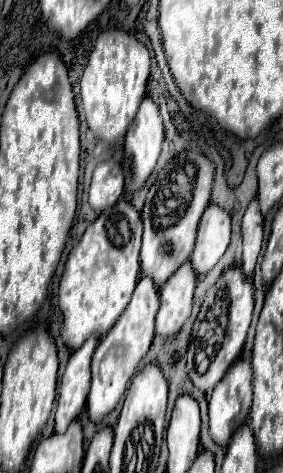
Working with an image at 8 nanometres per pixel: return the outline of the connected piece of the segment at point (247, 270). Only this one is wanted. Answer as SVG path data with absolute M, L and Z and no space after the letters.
M253 198L243 214L243 262L241 262L241 270L245 276L253 274L255 262L259 258L261 252L261 244L263 244L263 216L259 212L259 202L257 198Z

